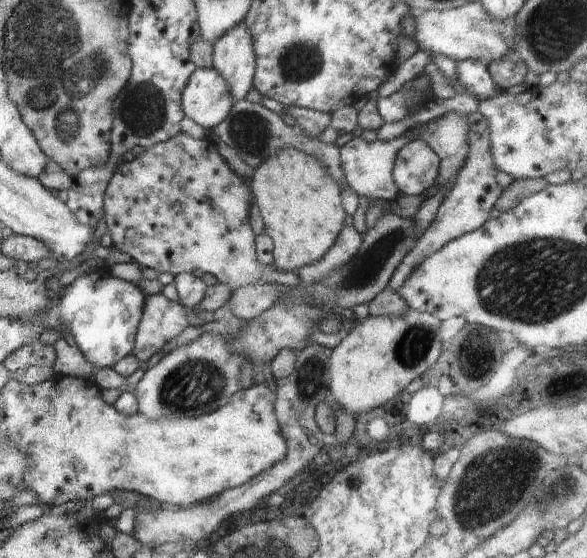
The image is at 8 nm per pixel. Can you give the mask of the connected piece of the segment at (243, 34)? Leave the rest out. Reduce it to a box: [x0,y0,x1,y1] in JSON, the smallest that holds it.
[213,20,256,100]

